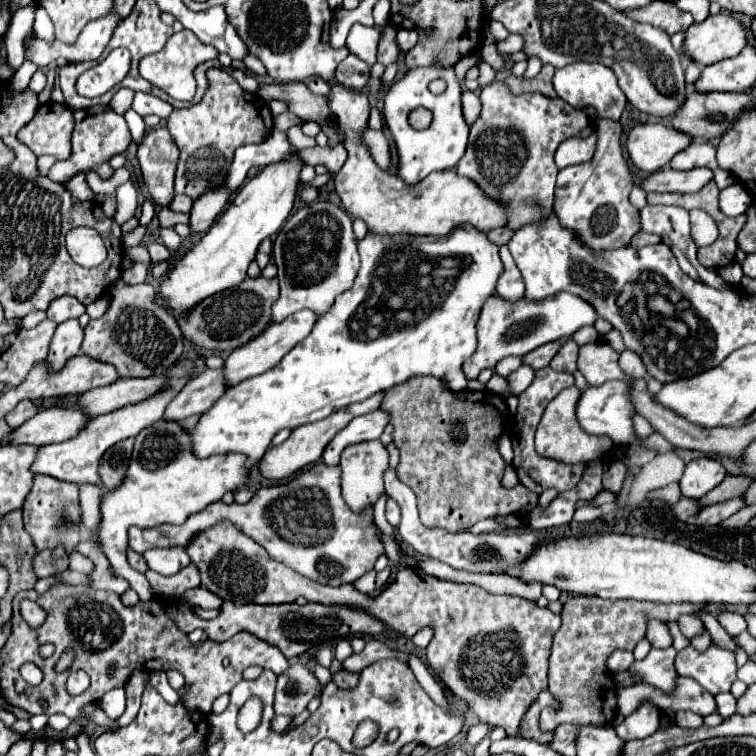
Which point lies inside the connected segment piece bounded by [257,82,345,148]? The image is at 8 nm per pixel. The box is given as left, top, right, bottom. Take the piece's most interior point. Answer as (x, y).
(301, 100)

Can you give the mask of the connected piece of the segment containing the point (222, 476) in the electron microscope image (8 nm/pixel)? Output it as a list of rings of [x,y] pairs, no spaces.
[[[163,418],[137,434],[123,482],[101,496],[101,522],[95,530],[95,538],[111,562],[115,576],[129,580],[131,588],[143,602],[151,600],[155,590],[141,572],[135,572],[127,564],[127,530],[131,526],[153,528],[165,522],[183,524],[191,514],[203,510],[203,506],[221,500],[225,492],[235,492],[247,484],[249,472],[243,470],[243,460],[243,454],[211,456],[205,460],[195,458],[189,432],[181,430],[179,424],[167,422]]]

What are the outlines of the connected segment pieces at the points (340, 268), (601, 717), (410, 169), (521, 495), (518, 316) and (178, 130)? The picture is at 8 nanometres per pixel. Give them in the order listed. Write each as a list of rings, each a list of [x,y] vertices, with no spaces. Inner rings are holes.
[[[323,200],[313,202],[313,206],[309,204],[307,208],[299,208],[287,218],[277,234],[273,260],[279,268],[277,278],[281,284],[281,298],[273,304],[271,322],[281,322],[303,308],[323,316],[333,306],[335,298],[353,286],[359,270],[357,242],[353,238],[349,214]]]
[[[577,596],[565,602],[565,610],[561,614],[563,626],[553,638],[553,650],[549,658],[549,692],[559,702],[559,708],[543,708],[539,726],[543,732],[553,732],[561,722],[571,724],[595,724],[595,726],[609,726],[617,716],[617,686],[615,676],[607,668],[607,658],[613,650],[633,650],[639,640],[647,634],[647,620],[657,618],[663,622],[677,622],[683,614],[699,614],[707,608],[707,604],[653,604],[653,602],[607,602],[595,596]]]
[[[433,62],[421,68],[407,68],[405,76],[399,82],[393,82],[383,96],[383,118],[389,128],[399,156],[397,176],[405,184],[417,184],[433,170],[445,170],[457,166],[467,148],[469,126],[463,122],[461,112],[461,84],[453,72],[453,66],[443,66],[441,62]],[[435,78],[443,78],[447,82],[447,90],[443,94],[431,94],[429,82]],[[415,108],[427,108],[433,112],[433,122],[427,130],[413,130],[407,122],[407,116]]]
[[[427,376],[427,378],[415,378],[415,382],[411,382],[411,386],[395,386],[395,390],[387,390],[387,394],[385,394],[383,402],[381,402],[381,410],[391,416],[389,418],[389,422],[393,424],[393,434],[391,436],[393,436],[395,446],[399,448],[399,454],[401,454],[397,474],[399,474],[399,478],[403,478],[403,482],[407,482],[407,486],[411,486],[411,490],[415,490],[417,502],[419,502],[419,516],[421,516],[421,522],[425,526],[443,528],[447,532],[465,532],[465,530],[469,530],[473,524],[477,524],[483,518],[497,516],[497,514],[511,514],[511,512],[519,512],[519,510],[531,511],[537,506],[538,495],[522,484],[518,484],[513,489],[501,486],[501,478],[503,478],[503,472],[505,472],[505,462],[503,462],[495,442],[499,440],[499,436],[503,432],[503,426],[505,426],[505,420],[507,420],[507,402],[505,402],[503,396],[487,392],[487,390],[481,390],[481,392],[471,392],[471,390],[453,392],[453,390],[445,388],[443,382],[439,382],[437,378]]]
[[[567,292],[551,298],[543,298],[539,302],[531,302],[527,298],[519,302],[507,302],[501,296],[493,294],[485,302],[477,322],[477,352],[463,364],[463,370],[469,380],[475,380],[475,376],[483,368],[495,368],[495,364],[501,358],[525,356],[537,346],[543,346],[553,340],[569,338],[581,326],[593,326],[595,320],[597,320],[595,310],[591,310],[591,306],[587,306],[587,302],[583,302],[579,296]]]
[[[211,68],[207,78],[209,88],[203,100],[191,108],[173,110],[166,119],[166,126],[181,150],[175,176],[175,194],[187,194],[191,200],[201,198],[207,190],[219,188],[225,182],[235,148],[265,142],[273,130],[269,104],[257,94],[245,92],[225,70],[219,68]]]

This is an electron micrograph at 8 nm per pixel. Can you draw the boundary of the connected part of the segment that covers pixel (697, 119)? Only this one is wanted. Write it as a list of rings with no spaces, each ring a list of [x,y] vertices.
[[[693,92],[687,96],[683,106],[671,116],[671,126],[691,138],[713,140],[731,128],[731,120],[735,120],[745,108],[751,106],[749,94],[735,92]]]

